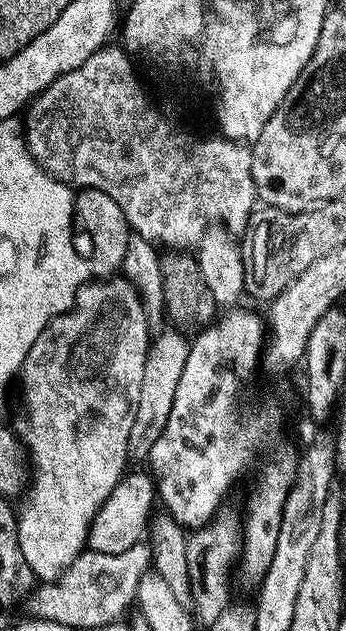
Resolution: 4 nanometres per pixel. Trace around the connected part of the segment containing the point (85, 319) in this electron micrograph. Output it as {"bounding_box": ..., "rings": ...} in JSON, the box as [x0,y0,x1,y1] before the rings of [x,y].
{"bounding_box":[17,277,152,580],"rings":[[[102,277],[78,290],[74,304],[36,337],[24,361],[20,372],[22,403],[26,406],[24,448],[32,474],[24,495],[26,504],[17,512],[18,540],[35,580],[60,578],[71,561],[82,554],[91,521],[108,493],[127,474],[128,433],[132,433],[132,417],[136,401],[140,401],[144,361],[151,341],[152,328],[138,290],[125,277]]]}

